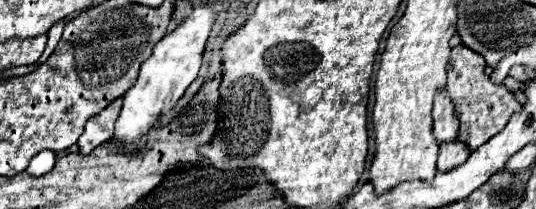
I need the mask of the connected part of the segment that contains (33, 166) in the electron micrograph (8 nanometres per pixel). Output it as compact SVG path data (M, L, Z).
M40 151L40 153L30 161L26 173L40 177L40 175L48 173L48 171L54 167L54 163L56 163L56 155L54 155L52 151Z

